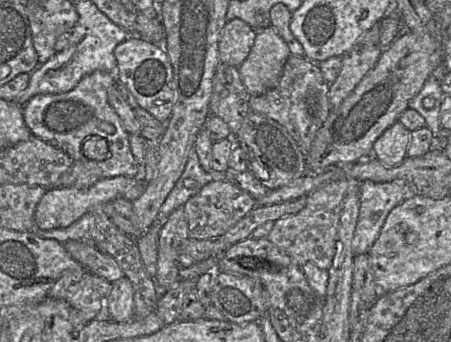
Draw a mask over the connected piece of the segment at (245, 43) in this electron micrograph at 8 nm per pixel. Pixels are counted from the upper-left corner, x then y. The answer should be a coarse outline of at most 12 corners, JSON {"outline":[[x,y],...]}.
{"outline":[[226,22],[218,42],[220,63],[239,67],[256,30]]}

